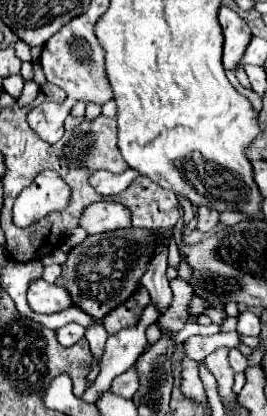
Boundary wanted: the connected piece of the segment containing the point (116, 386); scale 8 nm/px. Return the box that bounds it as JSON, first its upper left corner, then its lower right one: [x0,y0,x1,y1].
[110,368,138,400]

